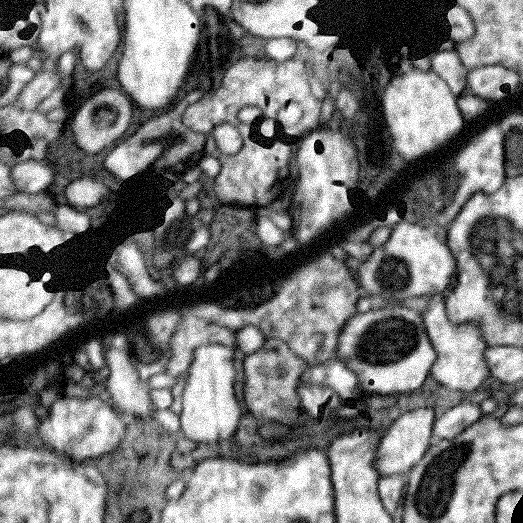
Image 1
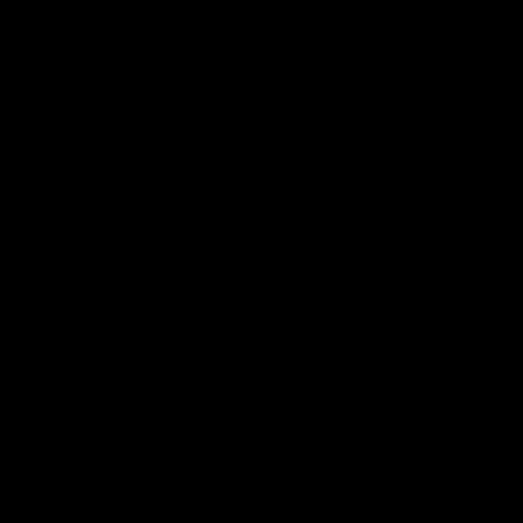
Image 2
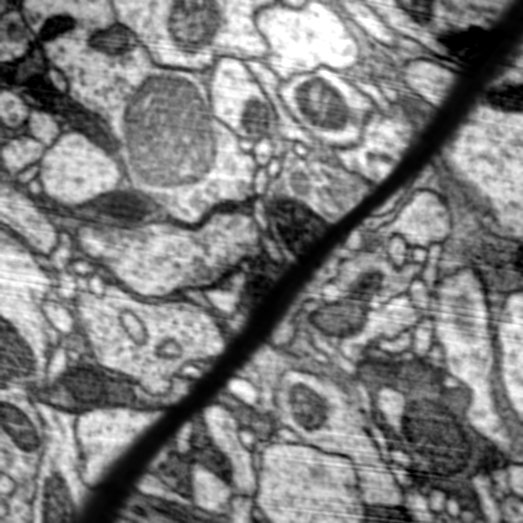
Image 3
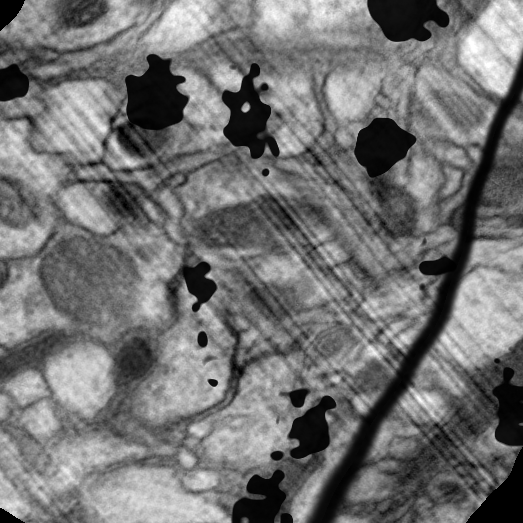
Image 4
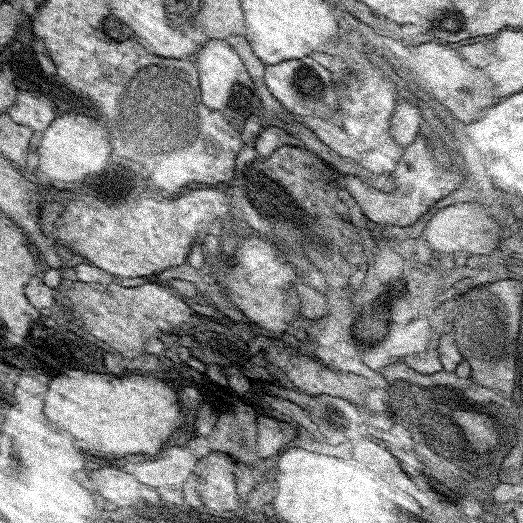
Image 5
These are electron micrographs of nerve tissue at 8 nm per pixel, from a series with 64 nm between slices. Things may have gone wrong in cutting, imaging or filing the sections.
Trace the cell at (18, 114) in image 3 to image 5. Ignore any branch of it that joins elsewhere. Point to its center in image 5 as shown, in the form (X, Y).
(2, 89)

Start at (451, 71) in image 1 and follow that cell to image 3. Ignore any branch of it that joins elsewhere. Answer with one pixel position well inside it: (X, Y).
(17, 154)

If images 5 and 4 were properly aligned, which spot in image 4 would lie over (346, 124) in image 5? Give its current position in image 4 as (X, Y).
(193, 122)

